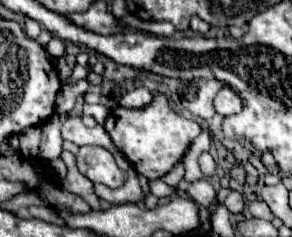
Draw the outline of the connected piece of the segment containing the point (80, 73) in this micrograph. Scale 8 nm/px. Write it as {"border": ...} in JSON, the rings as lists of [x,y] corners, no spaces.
{"border":[[[76,64],[76,66],[72,68],[72,72],[70,72],[70,76],[62,80],[62,84],[76,84],[78,80],[86,78],[86,76],[88,76],[88,72],[90,72],[90,68],[88,68],[88,66],[80,66],[80,64]]]}

